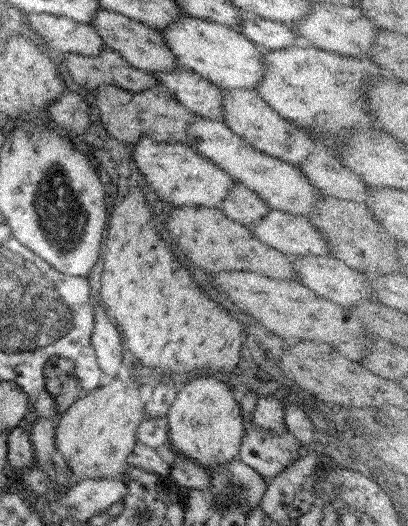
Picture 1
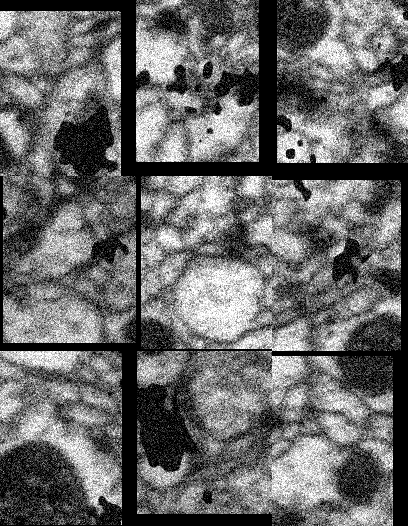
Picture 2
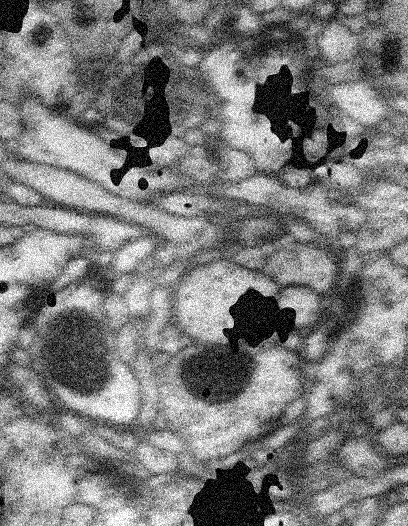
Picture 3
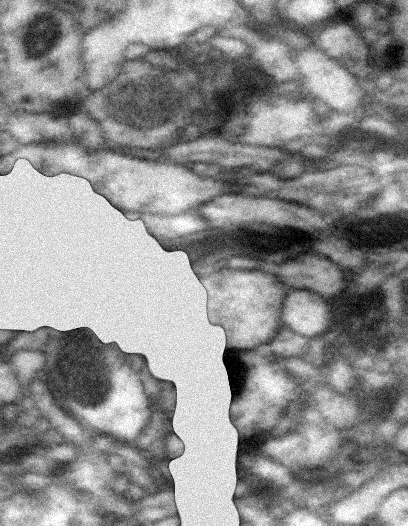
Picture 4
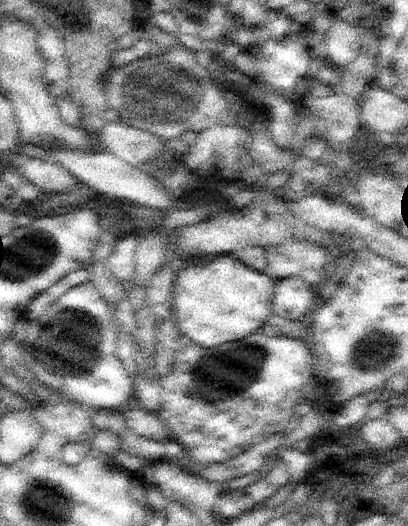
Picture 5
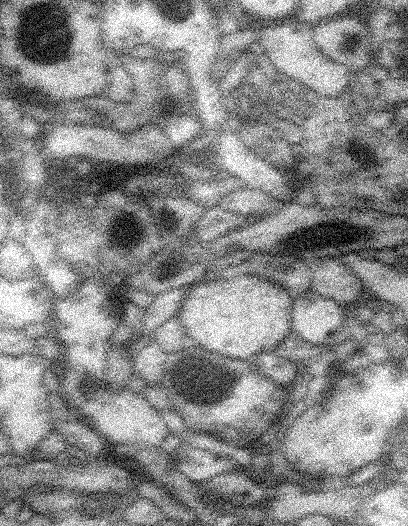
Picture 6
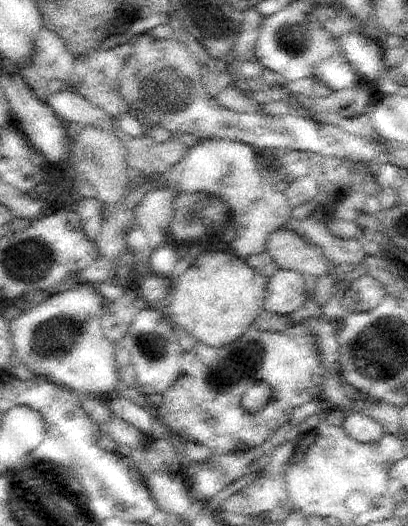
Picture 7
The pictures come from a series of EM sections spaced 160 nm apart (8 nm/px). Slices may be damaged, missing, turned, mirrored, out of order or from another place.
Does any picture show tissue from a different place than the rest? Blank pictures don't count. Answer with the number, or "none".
1

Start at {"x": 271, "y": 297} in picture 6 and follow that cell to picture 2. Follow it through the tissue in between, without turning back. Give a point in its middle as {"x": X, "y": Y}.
{"x": 218, "y": 297}

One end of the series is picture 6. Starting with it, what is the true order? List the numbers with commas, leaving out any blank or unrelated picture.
6, 4, 3, 5, 7, 2

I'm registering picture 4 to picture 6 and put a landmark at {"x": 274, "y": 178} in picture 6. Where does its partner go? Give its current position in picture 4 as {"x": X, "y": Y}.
{"x": 274, "y": 178}

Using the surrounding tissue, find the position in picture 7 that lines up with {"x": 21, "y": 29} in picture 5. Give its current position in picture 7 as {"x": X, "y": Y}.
{"x": 21, "y": 29}

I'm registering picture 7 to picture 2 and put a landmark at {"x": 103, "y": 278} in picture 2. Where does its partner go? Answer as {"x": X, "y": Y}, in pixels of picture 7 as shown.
{"x": 100, "y": 286}

